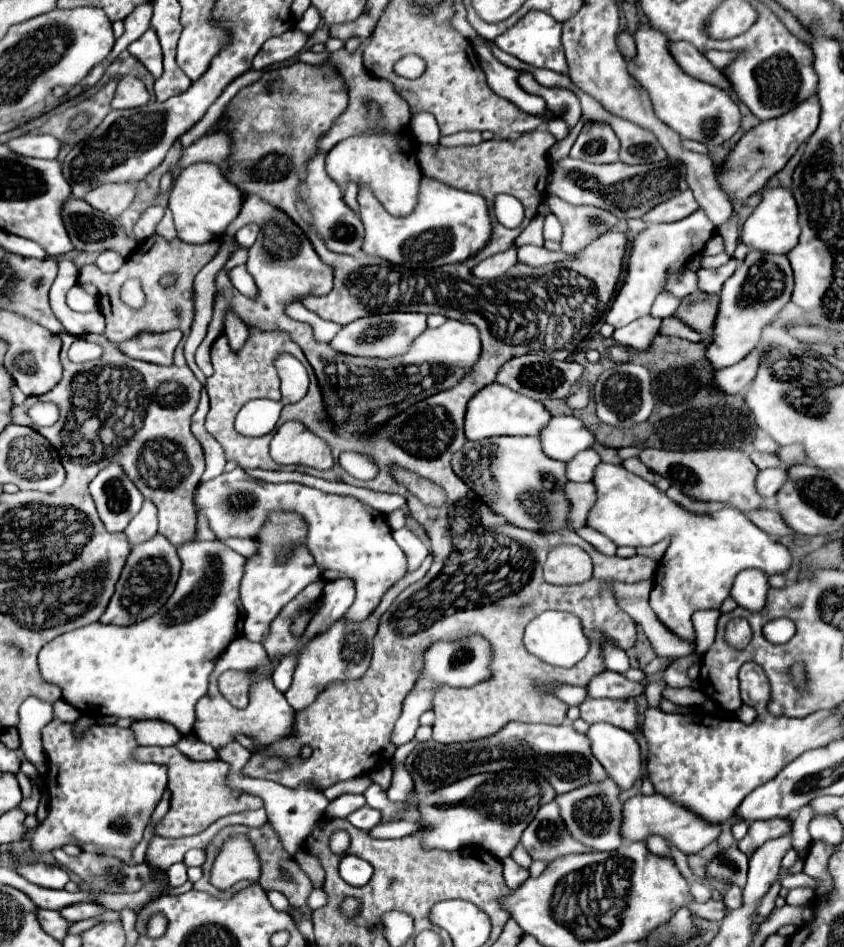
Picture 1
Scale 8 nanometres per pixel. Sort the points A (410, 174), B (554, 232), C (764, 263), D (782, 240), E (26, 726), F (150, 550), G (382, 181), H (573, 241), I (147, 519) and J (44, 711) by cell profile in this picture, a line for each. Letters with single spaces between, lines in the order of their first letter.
A G
B
C
D
E J
F
H
I

